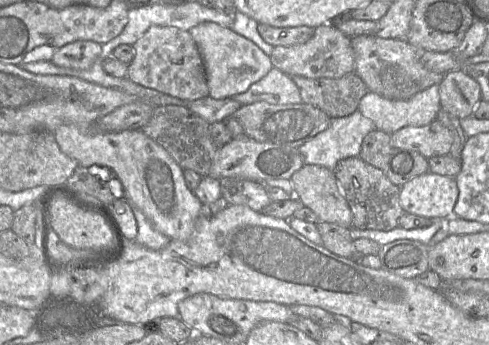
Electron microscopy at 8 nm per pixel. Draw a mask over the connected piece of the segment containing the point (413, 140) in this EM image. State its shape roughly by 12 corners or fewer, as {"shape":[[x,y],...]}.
{"shape":[[438,119],[391,134],[392,148],[426,158],[450,153],[453,137]]}

